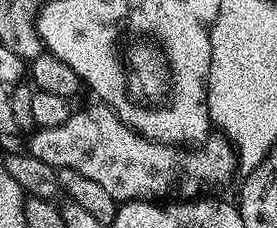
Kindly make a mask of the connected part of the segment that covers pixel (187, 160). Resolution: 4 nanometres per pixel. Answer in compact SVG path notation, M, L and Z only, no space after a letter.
M91 102L80 112L72 111L61 126L35 128L28 136L31 137L25 148L33 158L47 162L56 170L68 168L85 174L85 178L98 182L108 194L113 194L116 202L156 198L194 200L229 183L231 171L234 173L237 168L231 143L222 134L208 135L194 146L158 144L134 132L102 102Z

